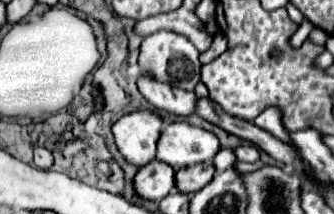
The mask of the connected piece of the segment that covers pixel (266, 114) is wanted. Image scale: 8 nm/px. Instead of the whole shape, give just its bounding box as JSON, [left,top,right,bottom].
[255,109,289,143]

